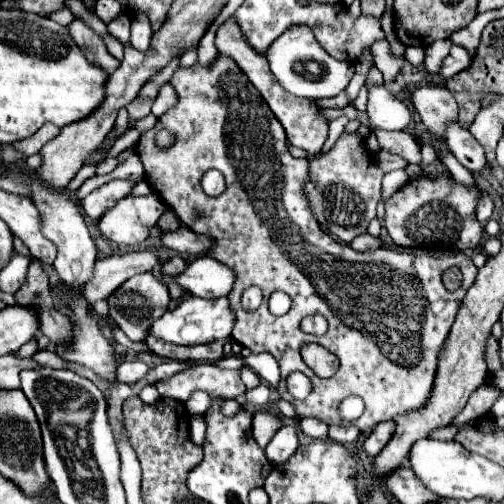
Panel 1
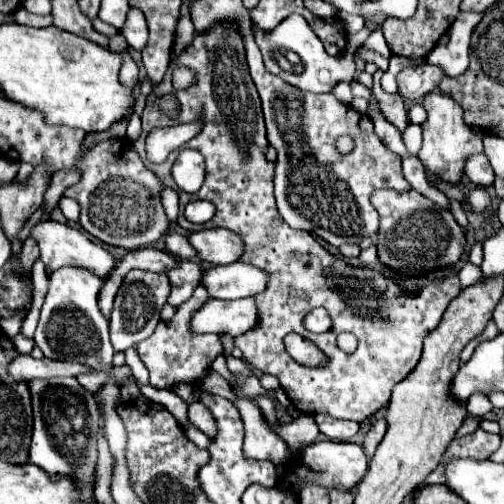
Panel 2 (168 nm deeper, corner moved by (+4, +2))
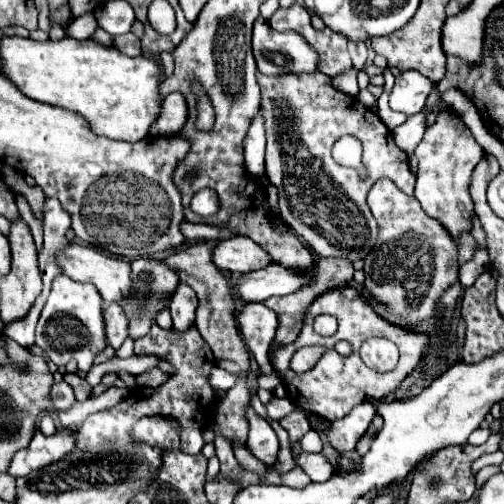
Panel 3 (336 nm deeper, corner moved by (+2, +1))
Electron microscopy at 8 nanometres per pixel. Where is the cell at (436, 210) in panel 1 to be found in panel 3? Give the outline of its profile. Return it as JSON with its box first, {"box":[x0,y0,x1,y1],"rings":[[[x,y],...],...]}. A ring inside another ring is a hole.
{"box":[365,179,459,327],"rings":[[[379,179],[367,197],[369,209],[373,217],[379,223],[379,241],[365,257],[365,287],[371,291],[371,295],[385,303],[393,315],[403,317],[403,321],[409,327],[415,327],[419,321],[427,319],[435,311],[435,303],[439,301],[439,295],[443,295],[459,277],[459,263],[457,263],[457,245],[451,233],[437,221],[431,219],[421,207],[415,197],[405,195],[395,187],[389,179]]]}

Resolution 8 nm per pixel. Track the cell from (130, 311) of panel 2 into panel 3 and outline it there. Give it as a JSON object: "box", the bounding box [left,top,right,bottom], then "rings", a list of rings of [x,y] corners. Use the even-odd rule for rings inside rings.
{"box":[121,259,179,341],"rings":[[[135,259],[131,261],[131,295],[127,299],[121,301],[121,307],[129,319],[129,337],[133,341],[145,337],[151,331],[151,323],[155,323],[155,317],[159,315],[159,311],[163,311],[167,307],[167,295],[171,291],[175,291],[175,287],[179,285],[179,277],[175,271],[167,269],[165,263],[157,261],[157,259]]]}

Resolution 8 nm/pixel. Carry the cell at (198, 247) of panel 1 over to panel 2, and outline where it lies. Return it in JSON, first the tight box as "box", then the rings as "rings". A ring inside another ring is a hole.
{"box":[189,228,243,266],"rings":[[[211,228],[193,232],[189,236],[191,246],[199,252],[199,258],[219,266],[219,264],[233,264],[243,254],[243,242],[237,234],[225,228]]]}

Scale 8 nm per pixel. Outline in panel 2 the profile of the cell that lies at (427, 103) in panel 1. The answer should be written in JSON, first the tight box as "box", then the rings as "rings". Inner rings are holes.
{"box":[419,92,483,186],"rings":[[[433,92],[423,100],[423,106],[425,106],[429,118],[423,122],[423,146],[419,150],[419,158],[425,164],[427,180],[429,180],[429,184],[435,184],[433,178],[439,178],[439,180],[445,180],[455,186],[463,180],[467,158],[483,152],[483,142],[465,124],[461,106],[457,106],[457,102],[453,102],[453,98],[449,98],[447,94]]]}

